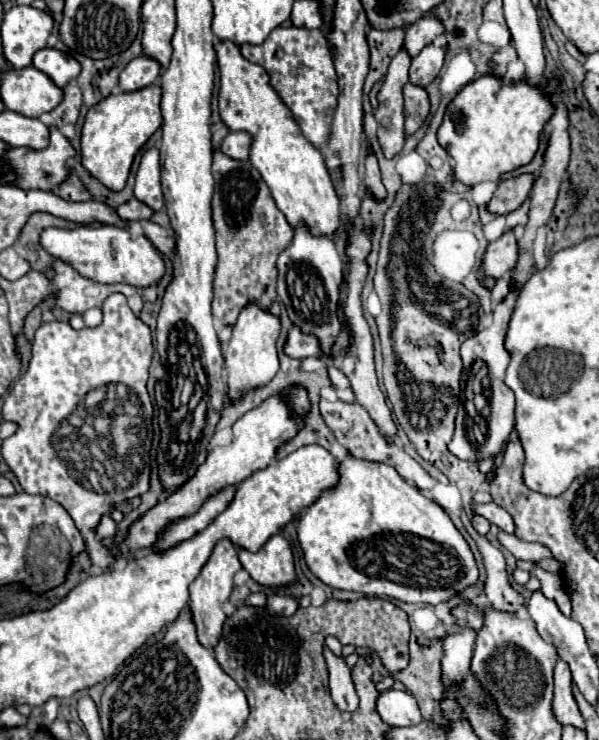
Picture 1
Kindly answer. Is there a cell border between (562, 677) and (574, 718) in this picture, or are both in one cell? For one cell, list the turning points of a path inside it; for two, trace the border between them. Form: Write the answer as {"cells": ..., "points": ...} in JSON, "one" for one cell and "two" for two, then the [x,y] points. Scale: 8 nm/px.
{"cells":"one","points":[[571,704]]}

